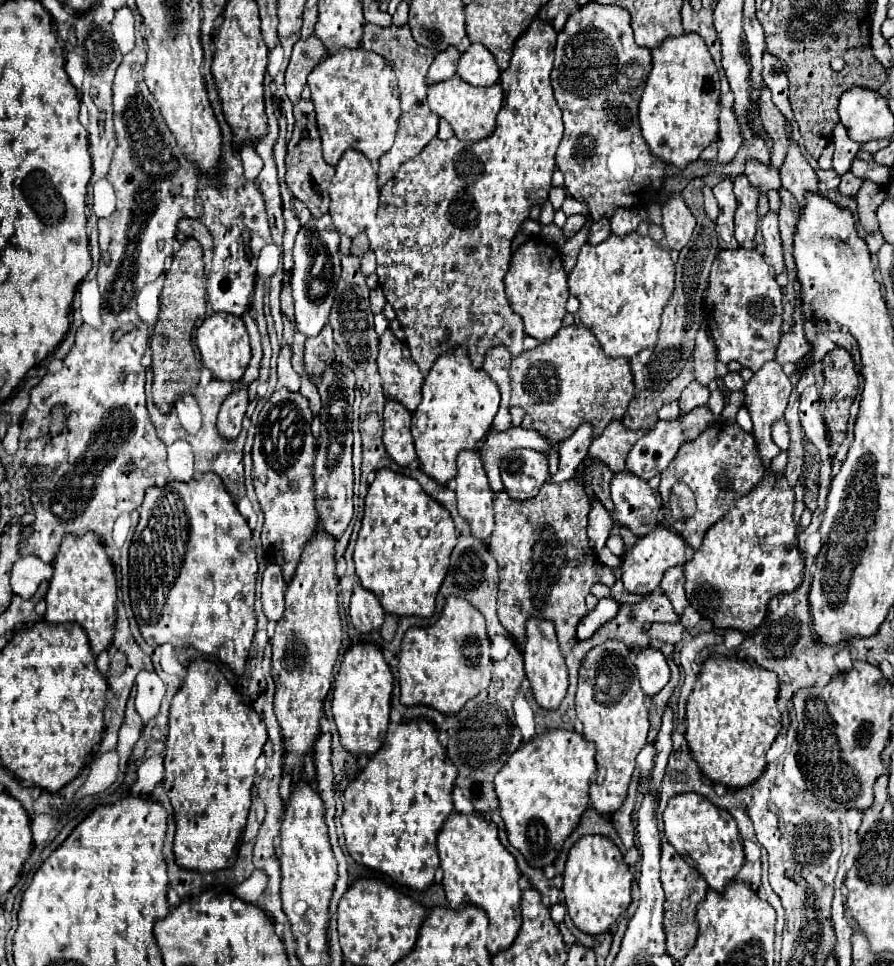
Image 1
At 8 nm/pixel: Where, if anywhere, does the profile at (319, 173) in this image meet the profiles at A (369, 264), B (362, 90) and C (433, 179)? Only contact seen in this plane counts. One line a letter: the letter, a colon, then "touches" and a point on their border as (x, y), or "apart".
A: apart
B: touches (319, 134)
C: apart

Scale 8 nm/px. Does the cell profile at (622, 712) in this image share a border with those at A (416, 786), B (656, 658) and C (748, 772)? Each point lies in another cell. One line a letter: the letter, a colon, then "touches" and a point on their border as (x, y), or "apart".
A: apart
B: touches (638, 679)
C: apart

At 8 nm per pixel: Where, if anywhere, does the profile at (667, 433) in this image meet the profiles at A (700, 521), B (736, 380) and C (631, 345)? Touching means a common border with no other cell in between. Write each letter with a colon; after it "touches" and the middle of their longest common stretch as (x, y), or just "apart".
A: touches (673, 458)
B: apart
C: apart

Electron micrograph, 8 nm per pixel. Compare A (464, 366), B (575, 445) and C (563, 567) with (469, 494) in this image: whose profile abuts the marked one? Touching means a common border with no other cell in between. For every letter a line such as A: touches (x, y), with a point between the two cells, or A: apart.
A: touches (458, 455)
B: apart
C: touches (493, 517)

